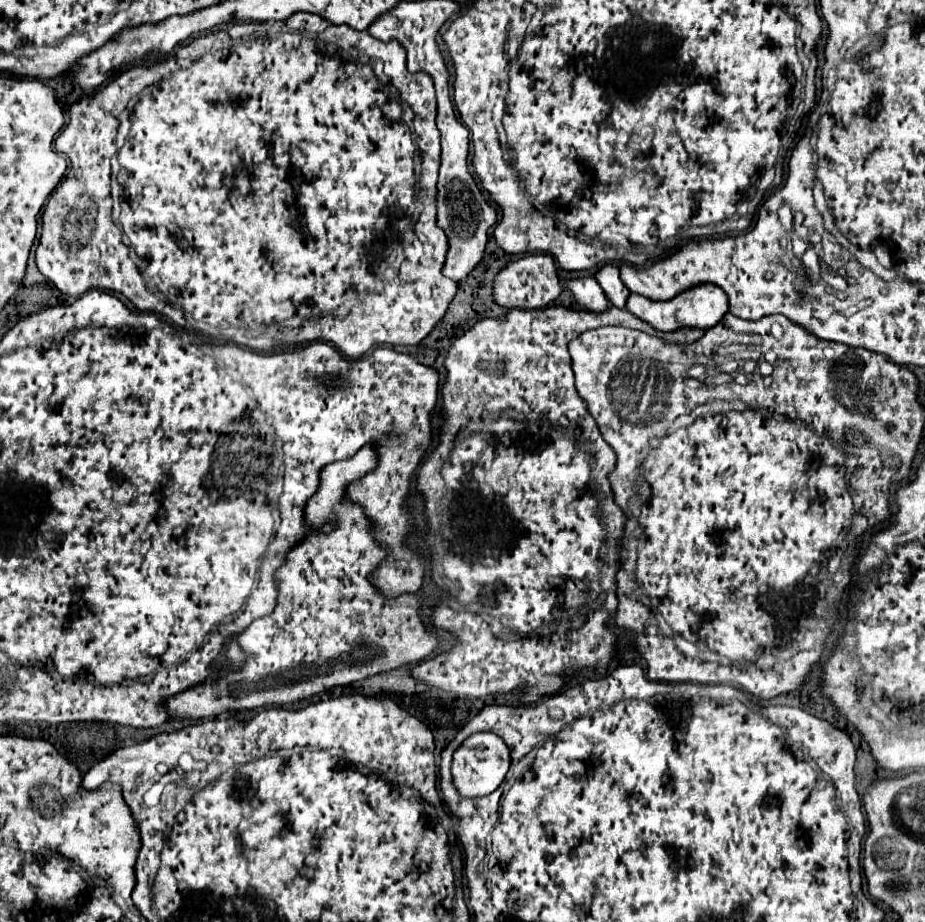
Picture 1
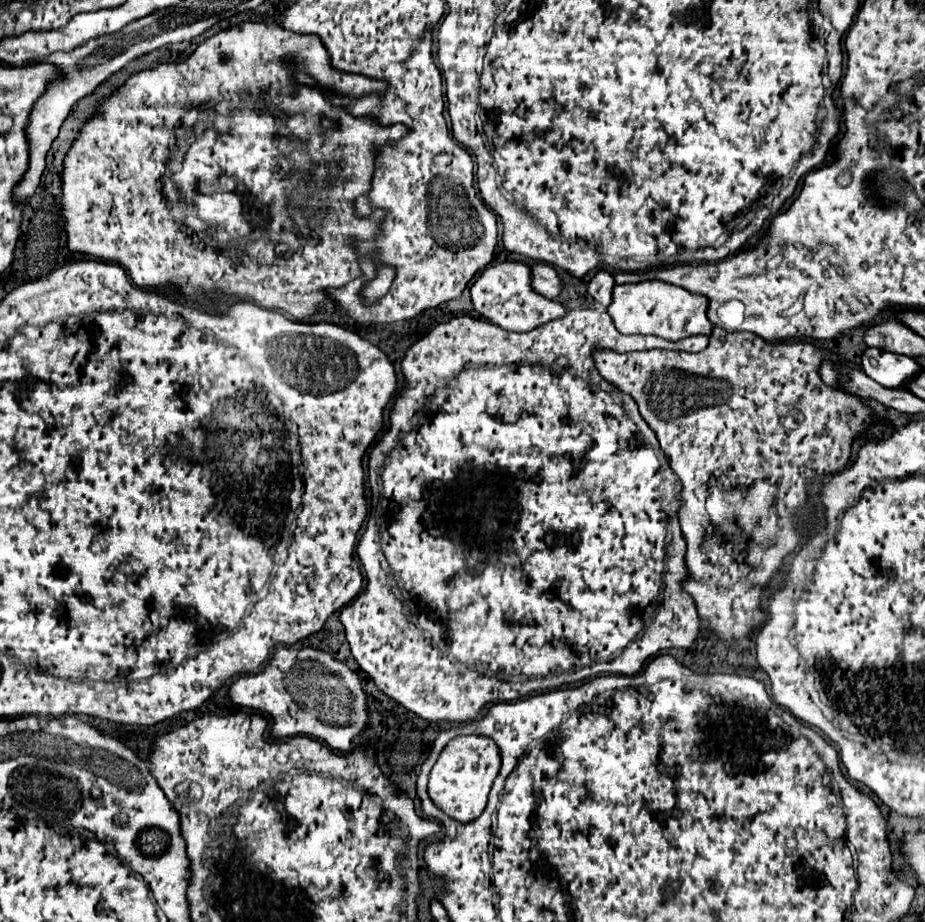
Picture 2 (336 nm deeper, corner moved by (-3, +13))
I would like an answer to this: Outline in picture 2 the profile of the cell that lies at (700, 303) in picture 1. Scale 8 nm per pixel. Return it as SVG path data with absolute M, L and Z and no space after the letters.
M659 280L623 284L613 288L609 314L621 334L653 334L665 340L683 340L695 334L711 334L713 324L707 318L709 300L699 294L663 284Z

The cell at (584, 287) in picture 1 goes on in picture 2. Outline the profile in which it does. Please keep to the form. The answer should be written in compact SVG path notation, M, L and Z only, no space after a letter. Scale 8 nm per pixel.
M537 264L533 266L533 286L541 296L555 300L563 290L563 280L553 266Z

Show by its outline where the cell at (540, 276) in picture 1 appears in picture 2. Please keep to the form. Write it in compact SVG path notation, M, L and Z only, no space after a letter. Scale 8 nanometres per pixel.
M501 262L495 266L487 266L471 286L471 300L481 316L511 332L529 332L541 324L565 316L565 308L559 302L547 300L533 290L531 268L523 262Z

